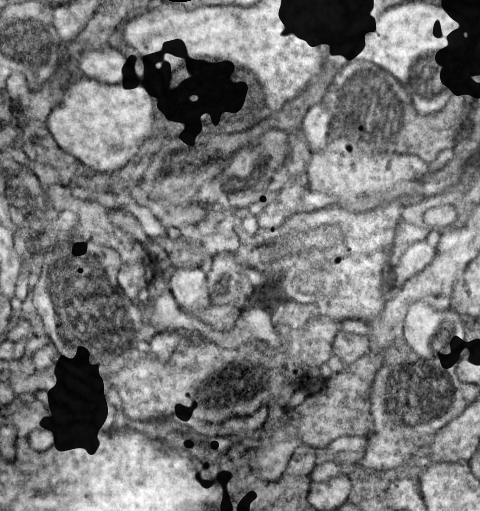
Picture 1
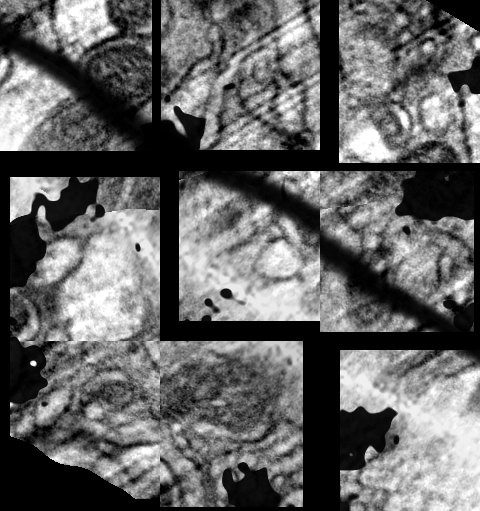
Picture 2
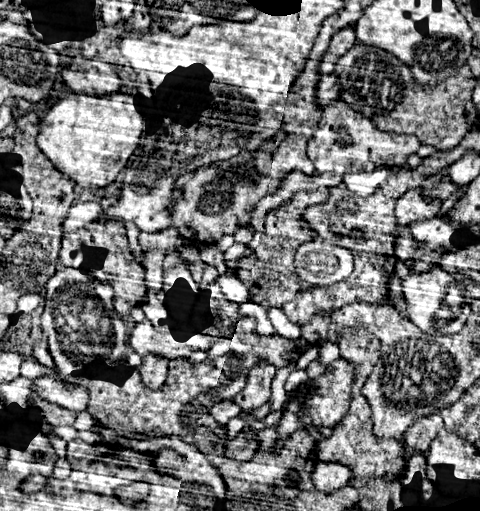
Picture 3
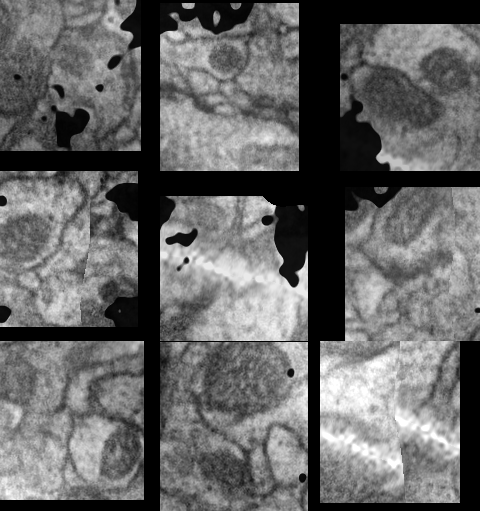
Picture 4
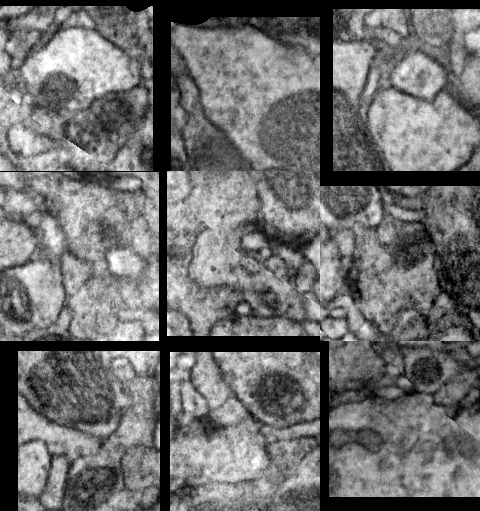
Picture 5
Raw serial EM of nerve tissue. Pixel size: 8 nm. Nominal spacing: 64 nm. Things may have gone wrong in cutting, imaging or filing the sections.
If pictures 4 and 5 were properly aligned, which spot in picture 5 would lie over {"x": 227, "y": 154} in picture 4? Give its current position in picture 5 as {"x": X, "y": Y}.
{"x": 391, "y": 437}

